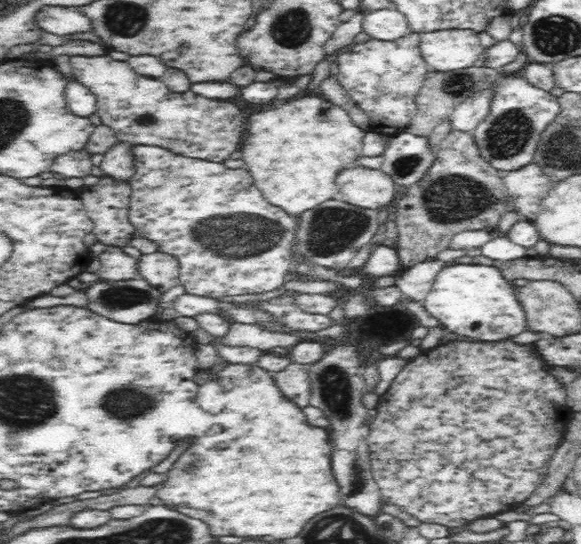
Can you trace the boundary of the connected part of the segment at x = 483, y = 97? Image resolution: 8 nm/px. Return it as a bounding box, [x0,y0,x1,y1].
[448,88,492,133]

